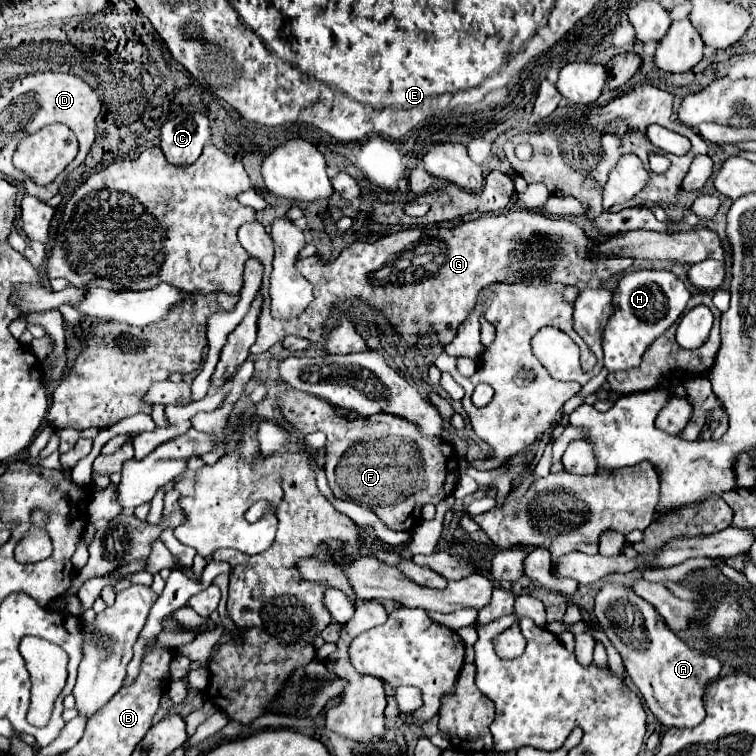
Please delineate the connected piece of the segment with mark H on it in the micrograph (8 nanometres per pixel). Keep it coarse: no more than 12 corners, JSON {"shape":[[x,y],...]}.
{"shape":[[673,272],[625,274],[605,326],[609,372],[643,350],[685,310],[691,294]]}

